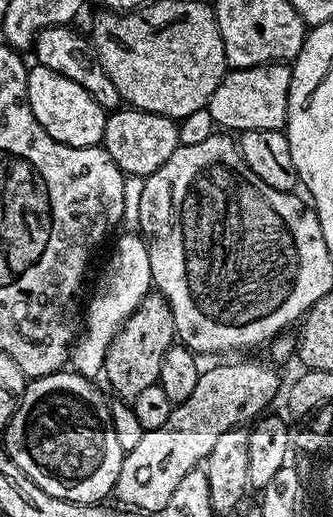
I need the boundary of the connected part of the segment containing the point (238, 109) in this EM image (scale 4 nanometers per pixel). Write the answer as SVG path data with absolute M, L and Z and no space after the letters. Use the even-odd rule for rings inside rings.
M288 62L264 63L254 67L238 67L230 70L221 79L215 93L211 93L207 115L221 126L218 128L229 133L255 129L282 130L287 117L292 76L293 68Z

